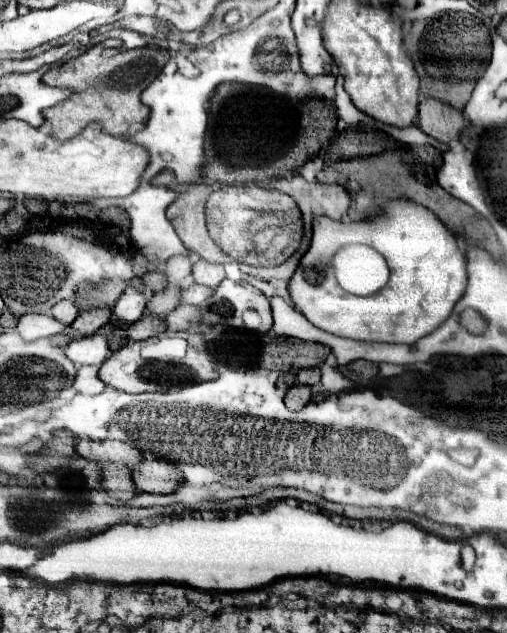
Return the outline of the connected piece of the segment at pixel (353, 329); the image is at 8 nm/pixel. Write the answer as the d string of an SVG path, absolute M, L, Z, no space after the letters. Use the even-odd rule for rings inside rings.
M392 199L382 213L366 221L334 221L320 217L314 223L310 249L300 259L296 273L288 283L294 307L316 327L358 341L416 343L438 329L452 313L466 291L468 271L466 255L456 243L456 235L424 205L410 199ZM364 243L384 255L390 267L390 281L370 297L356 297L338 285L330 271L330 261L338 247Z

